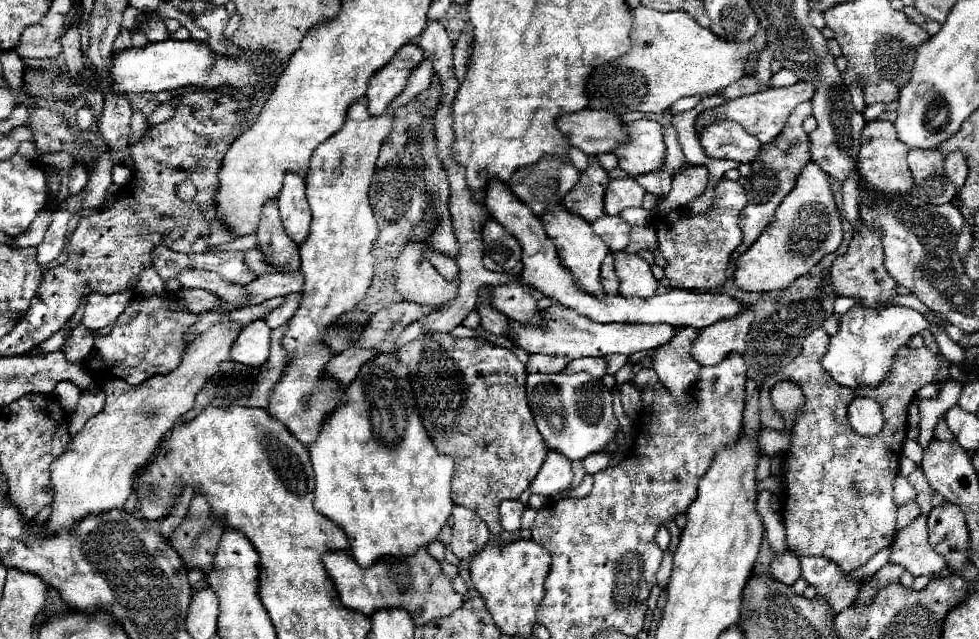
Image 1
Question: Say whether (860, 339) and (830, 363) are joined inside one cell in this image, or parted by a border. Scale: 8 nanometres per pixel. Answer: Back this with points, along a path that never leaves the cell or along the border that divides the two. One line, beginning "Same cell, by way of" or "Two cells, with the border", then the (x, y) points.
Same cell, by way of (845, 348)

